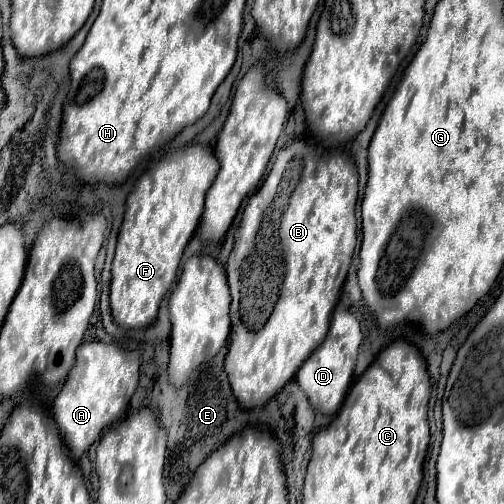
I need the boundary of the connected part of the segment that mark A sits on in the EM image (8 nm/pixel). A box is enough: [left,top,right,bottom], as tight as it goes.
[53,342,141,460]

